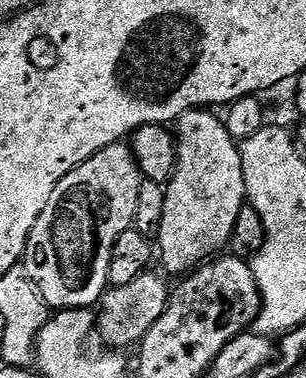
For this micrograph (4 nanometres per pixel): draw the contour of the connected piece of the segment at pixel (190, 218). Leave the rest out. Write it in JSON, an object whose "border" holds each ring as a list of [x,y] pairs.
{"border":[[[192,109],[175,125],[177,170],[164,186],[163,219],[155,238],[166,274],[185,275],[216,258],[224,250],[221,248],[232,242],[235,219],[247,204],[238,142],[227,131],[224,120],[213,113],[216,112],[209,109]]]}

